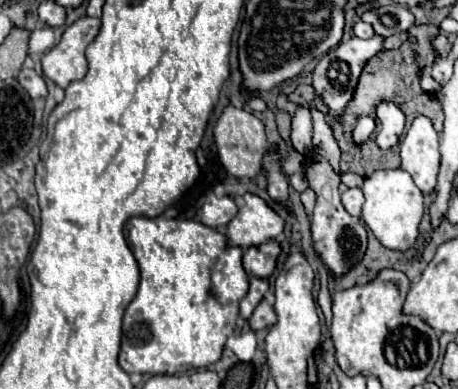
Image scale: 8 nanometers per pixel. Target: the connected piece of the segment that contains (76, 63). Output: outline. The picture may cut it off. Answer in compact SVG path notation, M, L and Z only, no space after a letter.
M81 17L69 25L59 45L43 55L43 73L63 89L71 81L83 79L87 73L85 49L99 33L99 27L101 19L97 17Z

